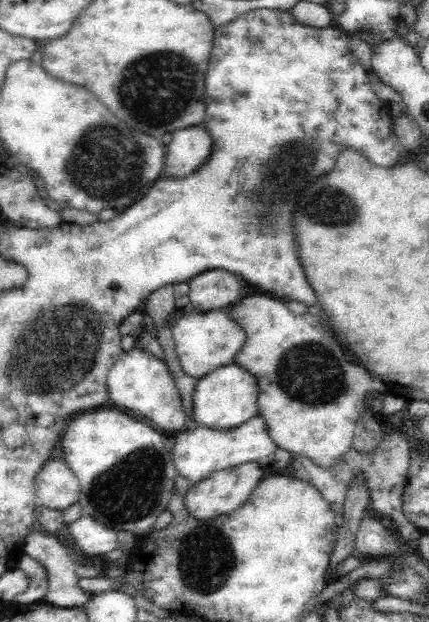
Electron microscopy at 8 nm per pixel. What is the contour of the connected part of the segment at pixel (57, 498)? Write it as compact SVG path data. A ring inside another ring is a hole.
M57 454L41 467L35 486L38 502L53 510L65 510L77 502L80 495L78 478Z

